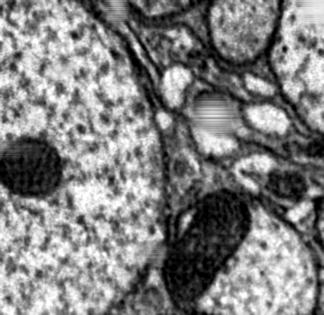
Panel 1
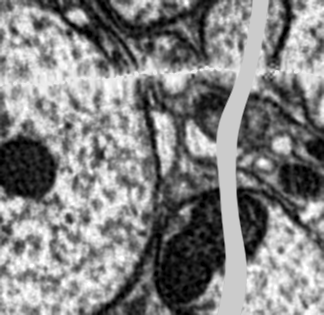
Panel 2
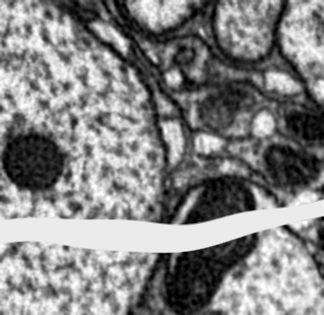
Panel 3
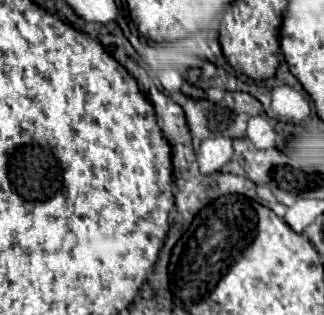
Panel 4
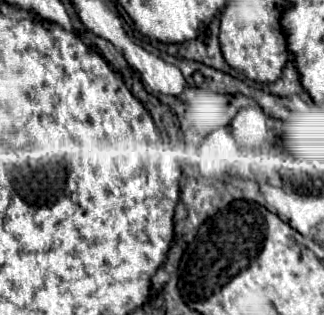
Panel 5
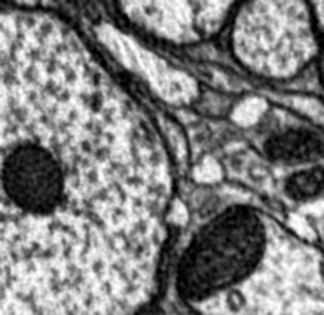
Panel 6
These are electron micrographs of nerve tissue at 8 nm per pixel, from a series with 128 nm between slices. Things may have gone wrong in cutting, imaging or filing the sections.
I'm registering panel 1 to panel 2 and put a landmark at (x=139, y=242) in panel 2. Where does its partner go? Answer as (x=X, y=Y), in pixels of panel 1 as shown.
(x=149, y=244)

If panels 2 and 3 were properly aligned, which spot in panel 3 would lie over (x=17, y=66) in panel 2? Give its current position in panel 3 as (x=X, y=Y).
(x=36, y=55)

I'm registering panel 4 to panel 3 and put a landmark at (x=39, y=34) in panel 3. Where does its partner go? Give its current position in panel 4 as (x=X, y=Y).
(x=40, y=45)

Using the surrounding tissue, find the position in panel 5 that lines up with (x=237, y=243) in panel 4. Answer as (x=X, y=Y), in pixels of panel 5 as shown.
(x=242, y=243)

